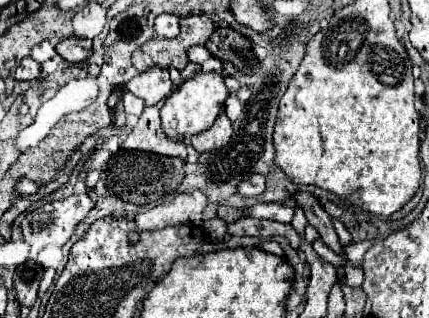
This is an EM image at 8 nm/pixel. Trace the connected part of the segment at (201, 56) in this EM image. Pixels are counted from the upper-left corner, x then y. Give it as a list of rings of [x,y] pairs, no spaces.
[[[193,46],[189,48],[189,60],[195,62],[195,64],[203,64],[207,58],[209,58],[209,50],[205,46]]]

